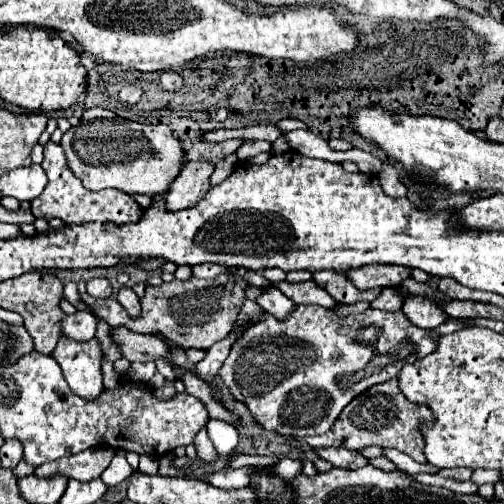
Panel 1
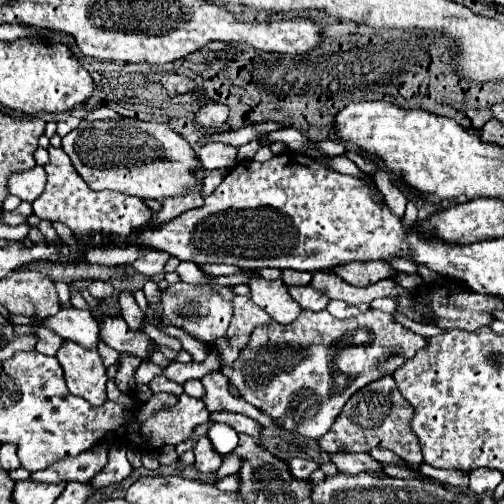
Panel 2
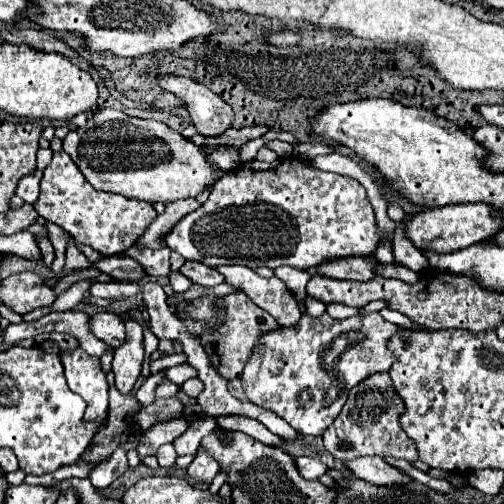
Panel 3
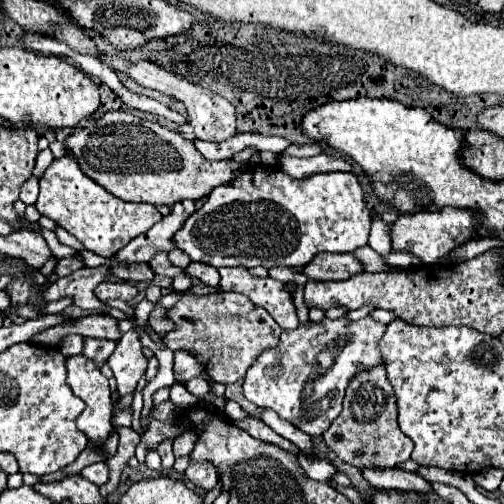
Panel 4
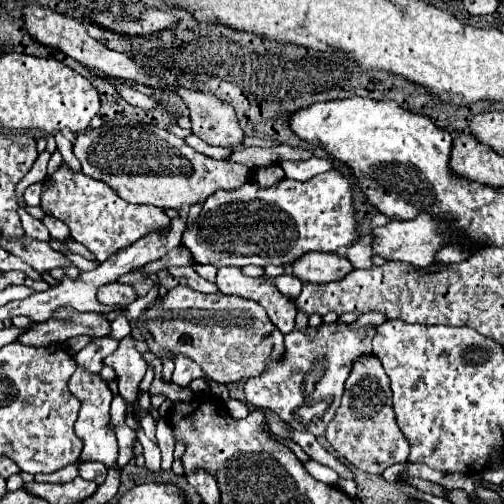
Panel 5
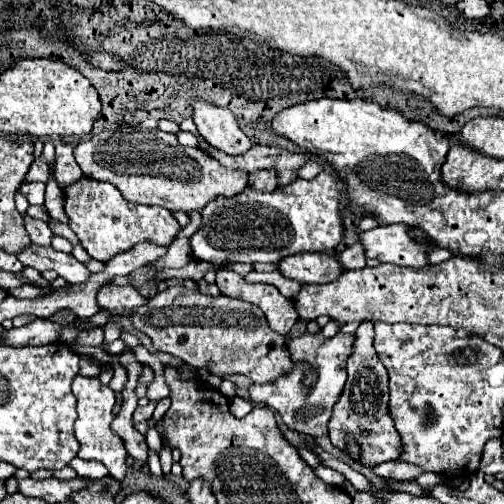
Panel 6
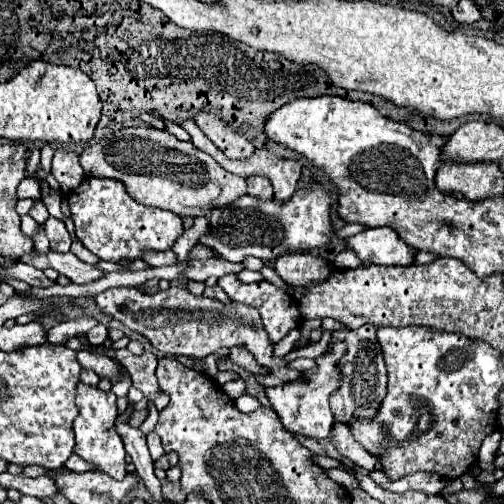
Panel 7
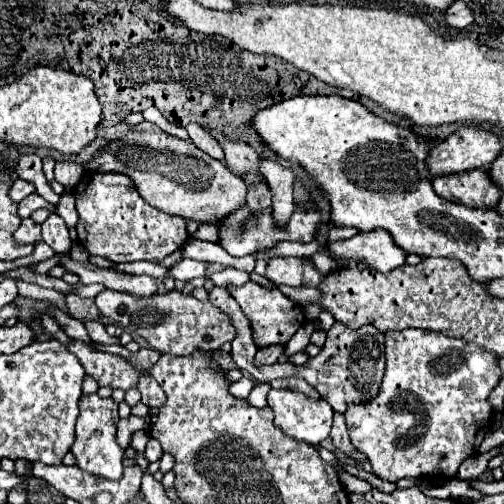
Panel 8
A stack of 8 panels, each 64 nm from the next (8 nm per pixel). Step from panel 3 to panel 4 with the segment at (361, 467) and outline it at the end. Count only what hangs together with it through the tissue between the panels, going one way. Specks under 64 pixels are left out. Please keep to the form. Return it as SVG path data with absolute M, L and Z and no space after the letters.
M362 468L362 474L374 486L412 490L412 492L434 492L432 484L426 482L416 472L404 472L404 470L398 470L398 468L386 468L386 470Z

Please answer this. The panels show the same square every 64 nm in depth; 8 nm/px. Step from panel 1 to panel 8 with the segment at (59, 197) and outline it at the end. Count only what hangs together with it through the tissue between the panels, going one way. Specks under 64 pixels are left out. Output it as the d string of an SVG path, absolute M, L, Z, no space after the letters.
M86 172L74 188L74 198L80 214L76 224L78 242L94 256L112 262L148 260L158 264L188 240L186 220L144 202L132 180L122 172Z

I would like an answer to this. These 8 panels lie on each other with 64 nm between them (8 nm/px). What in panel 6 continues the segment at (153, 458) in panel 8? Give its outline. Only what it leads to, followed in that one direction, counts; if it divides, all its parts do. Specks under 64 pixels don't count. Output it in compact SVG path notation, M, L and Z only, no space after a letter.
M156 424L151 425L145 434L146 443L149 449L157 452L161 452L163 444L162 439L158 431L156 430Z

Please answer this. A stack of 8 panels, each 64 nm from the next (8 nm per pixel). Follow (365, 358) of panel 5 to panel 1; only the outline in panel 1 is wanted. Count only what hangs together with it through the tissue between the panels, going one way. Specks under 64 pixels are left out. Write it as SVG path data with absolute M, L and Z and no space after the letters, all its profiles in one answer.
M396 378L386 380L382 384L376 384L356 396L350 404L344 406L340 416L336 418L334 426L320 436L286 436L291 442L312 444L316 448L348 448L348 450L362 450L368 446L382 446L382 448L396 448L416 462L426 462L424 458L424 440L418 430L420 420L432 420L432 414L422 404L412 404L406 400L406 396L400 392Z

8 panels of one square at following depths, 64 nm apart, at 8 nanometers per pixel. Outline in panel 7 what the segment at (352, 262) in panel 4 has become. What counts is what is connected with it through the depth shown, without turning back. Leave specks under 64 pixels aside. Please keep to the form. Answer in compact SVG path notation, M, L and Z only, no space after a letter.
M296 252L296 254L278 256L274 260L274 270L286 284L306 286L306 288L324 282L332 274L326 260L312 252Z

